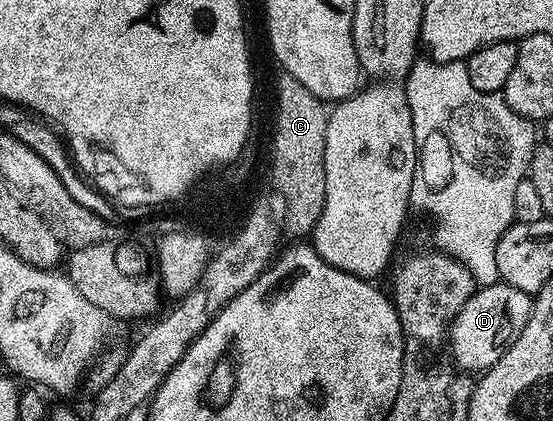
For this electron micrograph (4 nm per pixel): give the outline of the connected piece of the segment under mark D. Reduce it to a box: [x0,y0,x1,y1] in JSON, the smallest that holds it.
[450,281,533,372]

